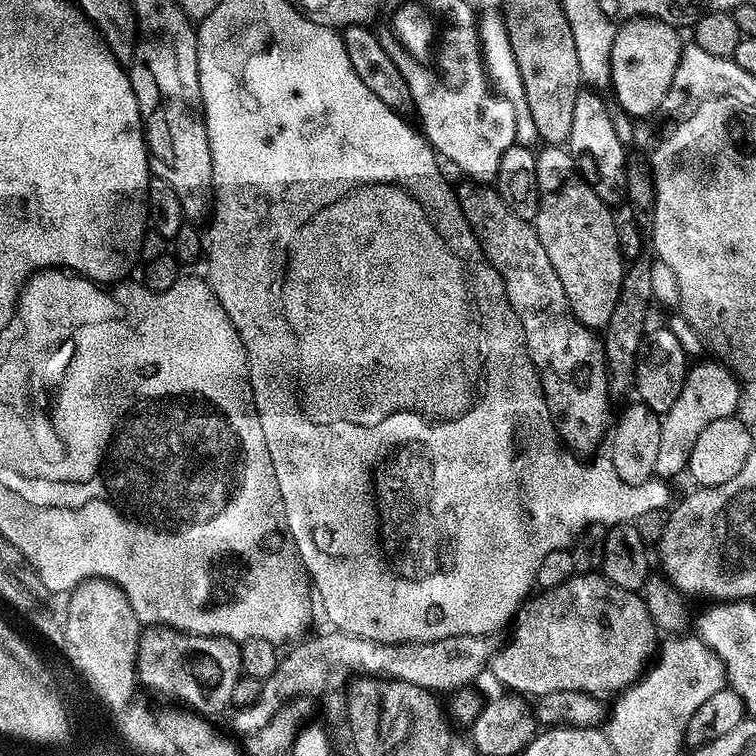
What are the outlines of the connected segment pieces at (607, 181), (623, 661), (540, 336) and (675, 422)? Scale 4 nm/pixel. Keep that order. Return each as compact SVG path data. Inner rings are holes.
M581 87L574 101L574 122L571 123L570 136L566 147L571 152L580 177L602 198L602 202L609 206L625 203L628 195L628 176L630 166L624 157L626 145L618 142L618 134L614 131L612 112L603 100L599 91L591 87Z
M595 572L577 574L562 582L562 586L537 591L521 604L511 626L512 637L491 654L490 672L498 683L508 687L505 689L528 698L551 694L553 690L619 693L636 682L658 642L658 629L639 592L622 590L622 586L614 586L614 582Z
M465 179L463 183L455 185L458 206L470 230L474 230L486 258L492 263L494 270L498 270L506 286L506 298L514 314L518 314L522 322L522 330L528 343L528 353L534 362L536 373L540 375L540 385L544 391L552 420L556 423L556 432L559 433L565 445L574 452L592 454L588 452L594 451L603 440L605 443L610 432L610 422L608 426L610 399L607 362L604 360L604 341L593 329L578 322L578 318L570 310L566 290L562 290L562 281L558 278L558 274L554 274L554 266L550 263L542 242L538 242L535 227L529 221L518 218L518 214L514 214L510 206L502 202L495 187L478 184L475 180L470 179Z
M719 359L704 360L701 364L693 363L689 367L682 394L678 394L678 402L666 413L663 413L660 425L662 439L658 446L658 466L656 476L673 478L683 473L690 462L690 450L694 450L694 442L698 442L698 434L710 426L710 422L718 422L718 418L736 416L740 410L742 384L735 372Z

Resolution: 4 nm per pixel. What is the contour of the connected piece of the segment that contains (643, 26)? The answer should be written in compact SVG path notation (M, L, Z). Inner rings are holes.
M636 16L620 25L618 34L612 43L612 52L608 55L608 70L610 73L610 92L616 95L619 111L626 115L639 118L639 116L652 116L664 107L664 99L670 90L670 82L674 82L674 70L678 70L682 39L678 33L677 25L667 24L653 16Z

